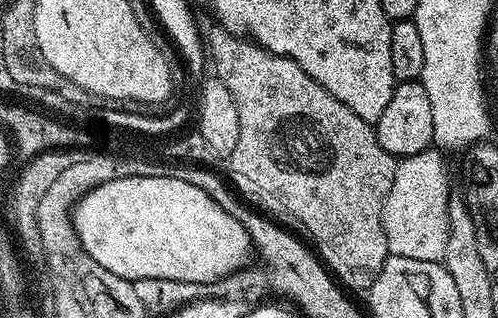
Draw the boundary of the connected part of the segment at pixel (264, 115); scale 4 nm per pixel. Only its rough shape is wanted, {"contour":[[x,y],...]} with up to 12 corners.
{"contour":[[219,27],[235,192],[341,286],[390,256],[397,158],[294,59]]}

